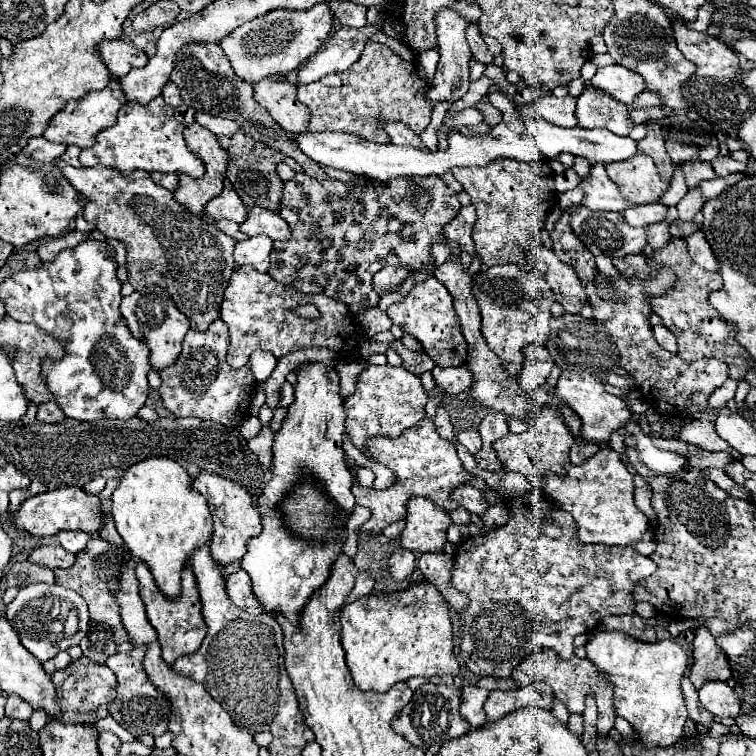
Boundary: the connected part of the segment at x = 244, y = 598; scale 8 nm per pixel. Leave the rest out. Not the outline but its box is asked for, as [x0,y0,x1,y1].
[224,569,260,607]

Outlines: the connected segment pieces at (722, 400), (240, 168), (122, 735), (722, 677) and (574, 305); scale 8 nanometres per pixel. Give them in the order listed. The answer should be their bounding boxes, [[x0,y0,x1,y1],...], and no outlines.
[[710,379,738,411],[218,131,284,213],[92,716,135,742],[690,627,732,689],[530,247,586,313]]

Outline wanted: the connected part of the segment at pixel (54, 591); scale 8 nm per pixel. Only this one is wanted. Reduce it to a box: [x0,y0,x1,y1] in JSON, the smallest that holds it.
[6,583,88,663]

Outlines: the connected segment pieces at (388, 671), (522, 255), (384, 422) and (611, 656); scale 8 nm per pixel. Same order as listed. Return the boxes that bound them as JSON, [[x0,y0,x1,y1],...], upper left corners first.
[[340,581,460,693],[452,159,557,275],[344,365,428,449],[586,631,688,747]]

